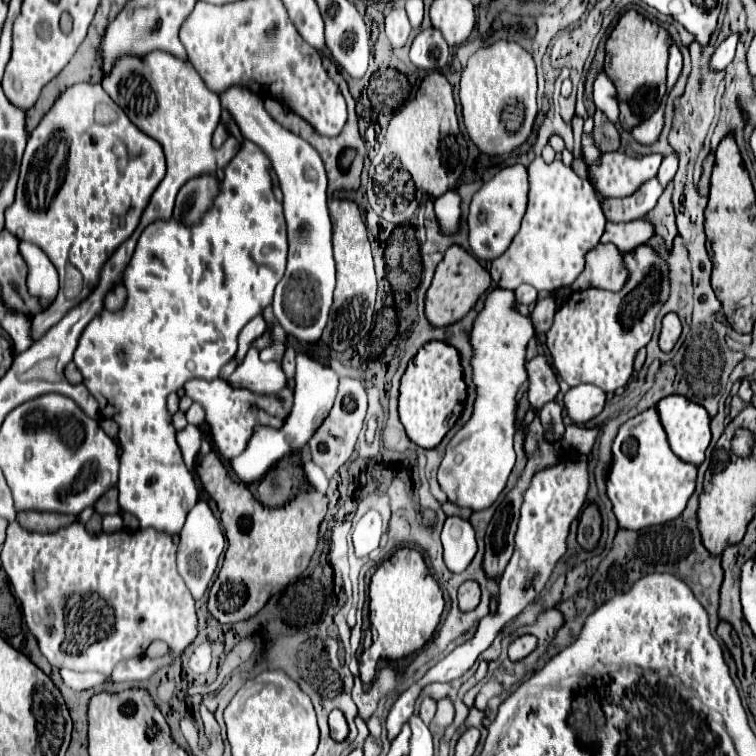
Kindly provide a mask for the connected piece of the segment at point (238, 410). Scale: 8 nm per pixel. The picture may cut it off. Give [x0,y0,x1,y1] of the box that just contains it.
[184,379,292,461]

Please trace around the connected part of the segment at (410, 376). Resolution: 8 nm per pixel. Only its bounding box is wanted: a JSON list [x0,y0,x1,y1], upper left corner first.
[398,341,466,449]

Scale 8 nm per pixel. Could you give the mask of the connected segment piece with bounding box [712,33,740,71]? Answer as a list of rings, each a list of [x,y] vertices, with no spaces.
[[[732,33],[728,39],[724,39],[720,43],[720,47],[716,49],[714,57],[712,57],[712,67],[714,69],[724,69],[732,59],[734,59],[734,51],[736,51],[736,43],[738,43],[738,37],[740,33]]]

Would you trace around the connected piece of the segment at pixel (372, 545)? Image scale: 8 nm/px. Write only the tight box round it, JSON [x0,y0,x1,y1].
[354,511,382,557]

